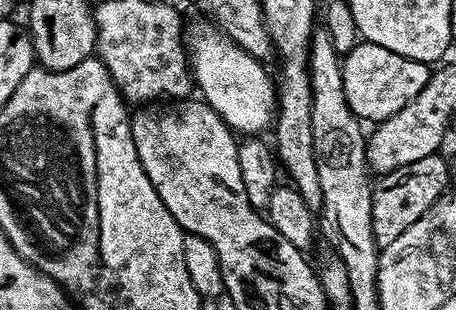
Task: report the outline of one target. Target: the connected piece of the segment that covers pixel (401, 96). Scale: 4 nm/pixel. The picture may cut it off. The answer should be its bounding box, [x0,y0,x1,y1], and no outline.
[342,40,430,124]

